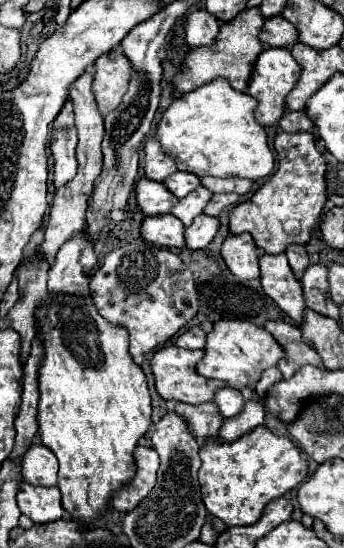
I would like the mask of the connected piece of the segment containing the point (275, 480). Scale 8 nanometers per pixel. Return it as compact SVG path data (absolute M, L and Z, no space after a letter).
M255 427L253 431L241 435L233 443L215 443L213 439L205 439L205 445L201 447L201 461L203 465L199 469L199 485L201 485L203 503L213 517L219 517L229 527L231 525L253 525L253 521L261 517L269 501L283 497L295 485L303 483L309 471L307 461L301 457L301 449L291 439L271 433L267 427Z

